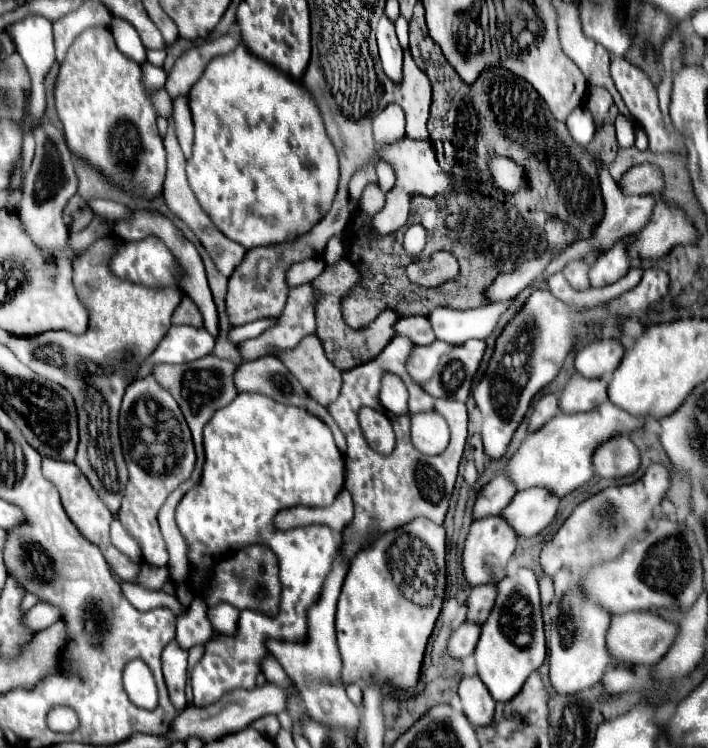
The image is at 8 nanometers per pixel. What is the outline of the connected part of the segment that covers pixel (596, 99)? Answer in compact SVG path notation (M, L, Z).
M591 86L589 88L589 102L587 102L587 106L591 106L591 112L595 114L595 118L599 122L605 120L611 104L613 104L613 96L609 94L607 88L599 88L599 86Z

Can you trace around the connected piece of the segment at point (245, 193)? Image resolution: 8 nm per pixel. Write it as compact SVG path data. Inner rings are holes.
M239 42L233 52L209 62L201 80L189 92L189 106L195 124L195 142L186 175L205 214L211 216L213 224L229 240L239 242L247 250L293 242L329 212L339 182L337 152L325 132L315 98L301 82L253 56Z

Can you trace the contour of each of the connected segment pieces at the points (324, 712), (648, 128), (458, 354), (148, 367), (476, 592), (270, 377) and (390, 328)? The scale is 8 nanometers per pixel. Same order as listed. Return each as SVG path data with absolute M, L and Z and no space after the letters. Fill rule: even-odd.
M341 544L337 546L337 554L333 558L331 572L327 574L319 600L307 610L307 638L305 642L279 642L269 640L267 650L279 660L283 670L291 680L297 682L301 690L301 698L305 704L305 710L311 718L317 718L317 722L327 722L327 726L343 726L343 728L357 728L361 720L361 710L347 698L345 688L337 684L339 672L341 672L341 658L335 642L335 604L343 586L343 580L349 570L349 560L343 554Z
M611 58L611 78L613 78L613 84L615 84L617 92L621 94L625 106L629 108L631 116L645 130L645 134L649 138L649 150L659 154L659 152L667 152L667 150L671 150L671 146L675 146L675 154L681 154L683 152L683 140L679 138L679 134L675 130L671 134L667 134L663 130L661 110L659 110L659 102L657 102L657 90L651 84L651 80L647 78L647 74L643 70L639 70L637 66L633 66L631 62L627 62L625 58Z
M435 340L429 346L413 348L409 362L407 362L407 370L411 378L415 378L415 382L419 382L419 386L423 386L423 390L429 392L431 396L465 402L471 390L471 380L477 374L479 364L483 360L485 348L487 348L485 340L467 340L465 344L459 344L459 346L447 344L443 340Z
M183 328L183 338L169 338L169 332L159 342L155 352L141 364L139 372L133 376L133 380L141 380L147 374L151 374L153 366L157 364L187 364L193 360L199 360L207 354L211 354L215 346L215 340L211 334L207 334L205 328Z
M481 584L481 586L473 586L471 596L467 600L469 612L467 612L467 620L471 622L485 622L489 612L495 606L495 598L497 598L497 584Z
M267 356L267 358L259 358L259 360L251 360L251 362L245 362L241 364L239 372L237 372L237 384L241 388L241 392L259 392L259 394L267 394L271 396L275 402L281 402L281 404L287 404L287 406L299 406L299 408L305 408L307 412L315 414L317 418L321 418L333 432L335 436L335 444L341 452L345 452L345 438L343 438L343 432L339 430L339 426L335 424L335 420L331 418L331 414L327 414L327 410L317 404L305 390L303 386L299 384L299 380L285 368L285 364L275 358L275 356Z
M343 258L333 268L325 268L325 272L313 282L313 286L321 292L321 300L317 304L317 336L325 348L327 358L339 370L349 370L363 362L373 360L395 336L395 324L399 320L399 314L395 310L383 310L383 314L379 314L379 318L363 330L353 330L343 322L341 300L359 284L359 280L361 280L359 276L361 276L359 270L347 258Z

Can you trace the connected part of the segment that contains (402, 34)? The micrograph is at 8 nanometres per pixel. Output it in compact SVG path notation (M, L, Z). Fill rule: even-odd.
M399 16L397 18L397 22L395 22L395 28L397 28L397 38L399 38L399 42L401 42L401 46L403 48L407 48L407 36L409 36L409 22L403 18L403 16Z

